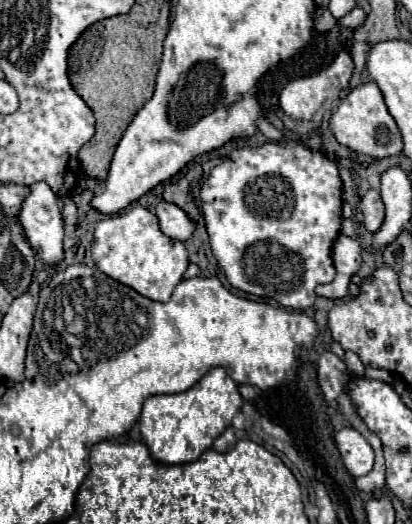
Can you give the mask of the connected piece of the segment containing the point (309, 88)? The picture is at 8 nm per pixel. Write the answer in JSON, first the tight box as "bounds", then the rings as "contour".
{"bounds":[279,50,353,120],"contour":[[[339,50],[335,60],[325,70],[305,76],[305,78],[297,78],[283,88],[279,96],[281,110],[293,120],[321,120],[325,114],[329,114],[339,104],[339,92],[347,86],[351,72],[353,72],[351,54],[347,50]]]}

